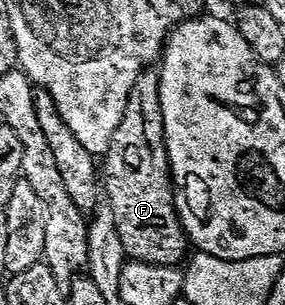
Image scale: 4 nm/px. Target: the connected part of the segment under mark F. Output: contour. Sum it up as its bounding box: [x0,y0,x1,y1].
[100,70,188,264]

